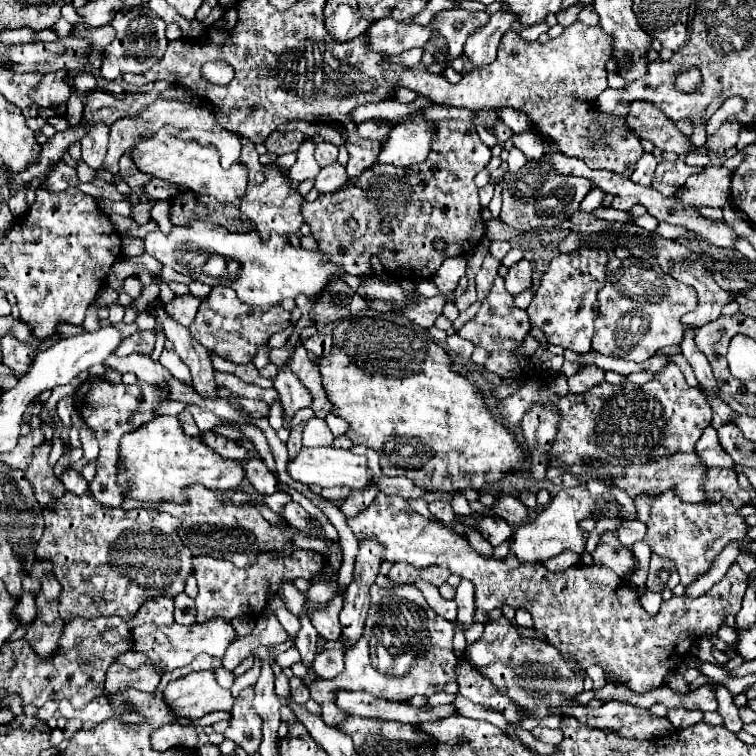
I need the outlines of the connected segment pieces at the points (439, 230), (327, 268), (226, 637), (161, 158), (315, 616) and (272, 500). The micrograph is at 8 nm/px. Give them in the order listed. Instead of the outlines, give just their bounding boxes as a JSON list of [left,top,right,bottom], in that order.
[[303,119,489,279],[145,221,339,311],[129,617,235,671],[131,127,249,203],[311,595,343,641],[263,493,293,515]]

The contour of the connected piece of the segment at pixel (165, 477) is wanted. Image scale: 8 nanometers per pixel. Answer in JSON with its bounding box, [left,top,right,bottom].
[121,417,243,503]

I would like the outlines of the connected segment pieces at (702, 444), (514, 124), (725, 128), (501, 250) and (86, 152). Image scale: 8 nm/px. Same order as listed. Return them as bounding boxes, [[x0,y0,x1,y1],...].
[[695,427,733,467],[497,109,533,133],[707,121,739,153],[491,241,511,261],[81,125,109,171]]

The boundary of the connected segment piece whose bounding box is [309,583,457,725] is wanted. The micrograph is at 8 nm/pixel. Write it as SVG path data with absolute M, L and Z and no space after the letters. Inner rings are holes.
M373 583L371 609L365 621L365 631L355 647L345 653L343 673L331 681L321 679L309 685L311 697L323 705L321 717L329 725L337 725L347 717L347 713L337 709L337 705L333 703L333 693L337 689L367 691L375 697L393 701L405 701L413 695L431 697L433 693L441 693L447 683L457 681L453 635L453 623L439 617L427 605L423 593L415 585L381 589L377 583Z

